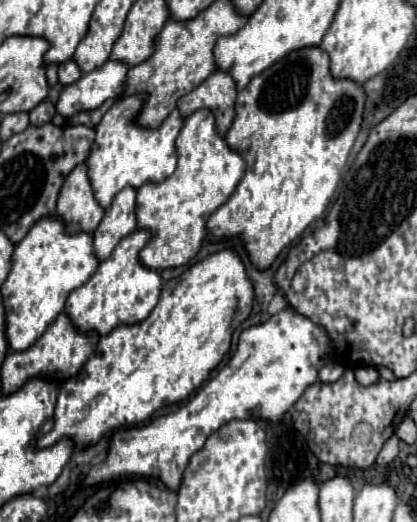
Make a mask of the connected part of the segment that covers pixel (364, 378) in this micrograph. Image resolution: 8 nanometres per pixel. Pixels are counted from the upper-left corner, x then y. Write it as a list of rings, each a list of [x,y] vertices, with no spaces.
[[[361,366],[361,368],[357,368],[357,370],[355,370],[355,378],[357,378],[357,382],[363,384],[363,386],[371,386],[371,384],[375,384],[375,380],[381,380],[379,372],[377,372],[375,368],[371,368],[371,366]]]

